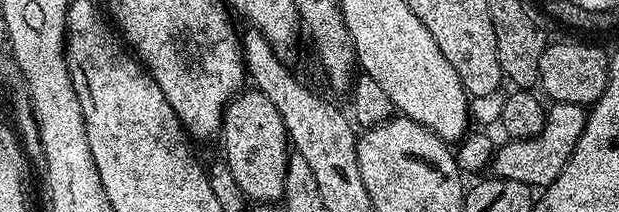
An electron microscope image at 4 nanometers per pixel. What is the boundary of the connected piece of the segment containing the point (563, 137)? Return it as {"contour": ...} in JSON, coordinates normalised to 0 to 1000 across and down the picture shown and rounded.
{"contour":[[[895,481],[884,514],[880,599],[871,623],[869,646],[850,646],[845,665],[826,656],[817,670],[821,684],[808,679],[801,698],[796,764],[798,830],[840,854],[859,882],[890,873],[893,844],[906,825],[913,769],[919,769],[932,693],[932,656],[939,656],[939,618],[945,618],[948,542],[950,519],[932,486]]]}

